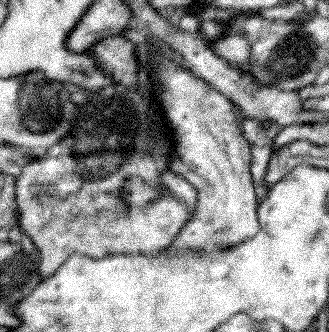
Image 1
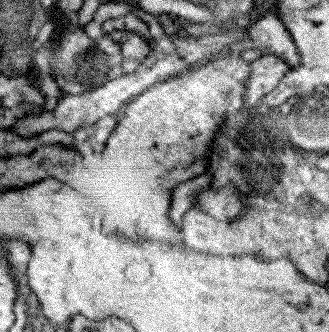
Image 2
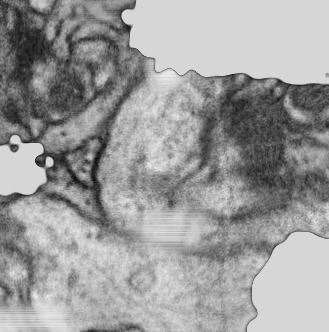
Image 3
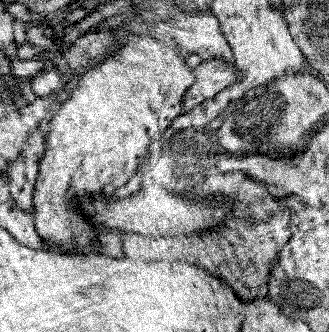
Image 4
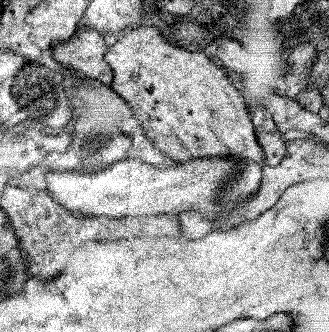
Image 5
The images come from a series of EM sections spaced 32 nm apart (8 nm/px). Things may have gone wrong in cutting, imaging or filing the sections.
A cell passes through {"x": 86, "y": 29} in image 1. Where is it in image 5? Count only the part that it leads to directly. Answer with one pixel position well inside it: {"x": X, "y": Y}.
{"x": 109, "y": 10}

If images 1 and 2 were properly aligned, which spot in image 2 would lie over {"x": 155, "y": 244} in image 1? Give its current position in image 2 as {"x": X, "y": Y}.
{"x": 206, "y": 249}

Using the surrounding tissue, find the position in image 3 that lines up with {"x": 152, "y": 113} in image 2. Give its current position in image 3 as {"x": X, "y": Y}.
{"x": 132, "y": 129}

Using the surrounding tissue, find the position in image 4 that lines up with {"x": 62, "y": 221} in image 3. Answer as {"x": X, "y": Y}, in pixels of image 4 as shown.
{"x": 0, "y": 246}

